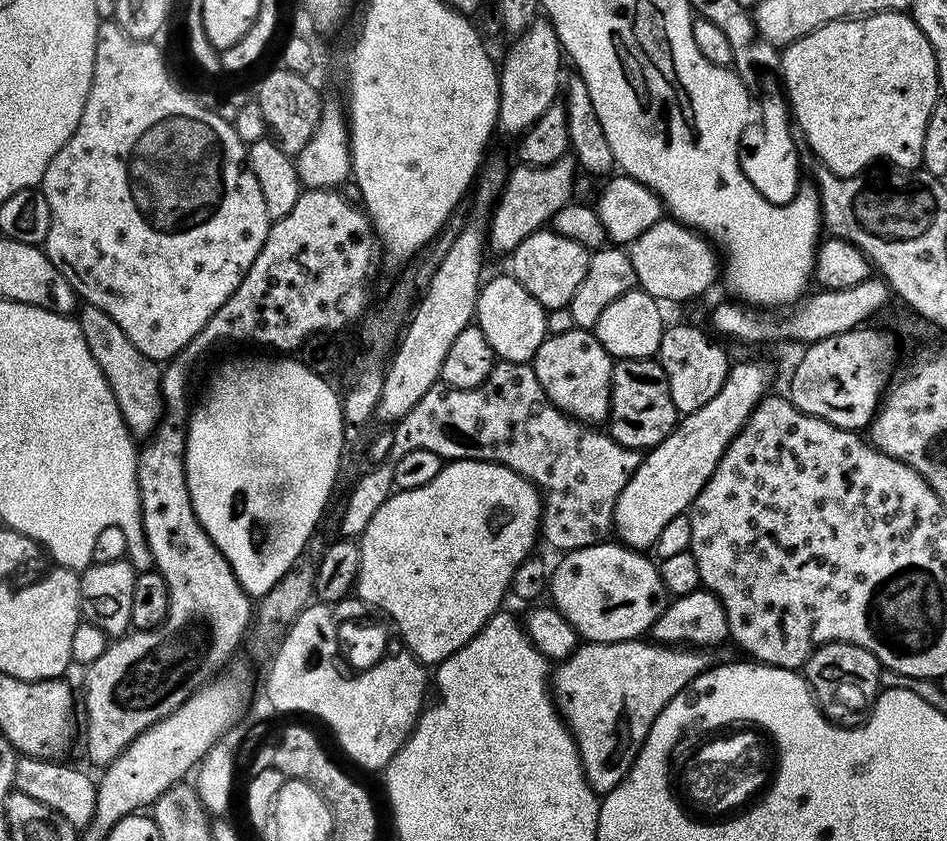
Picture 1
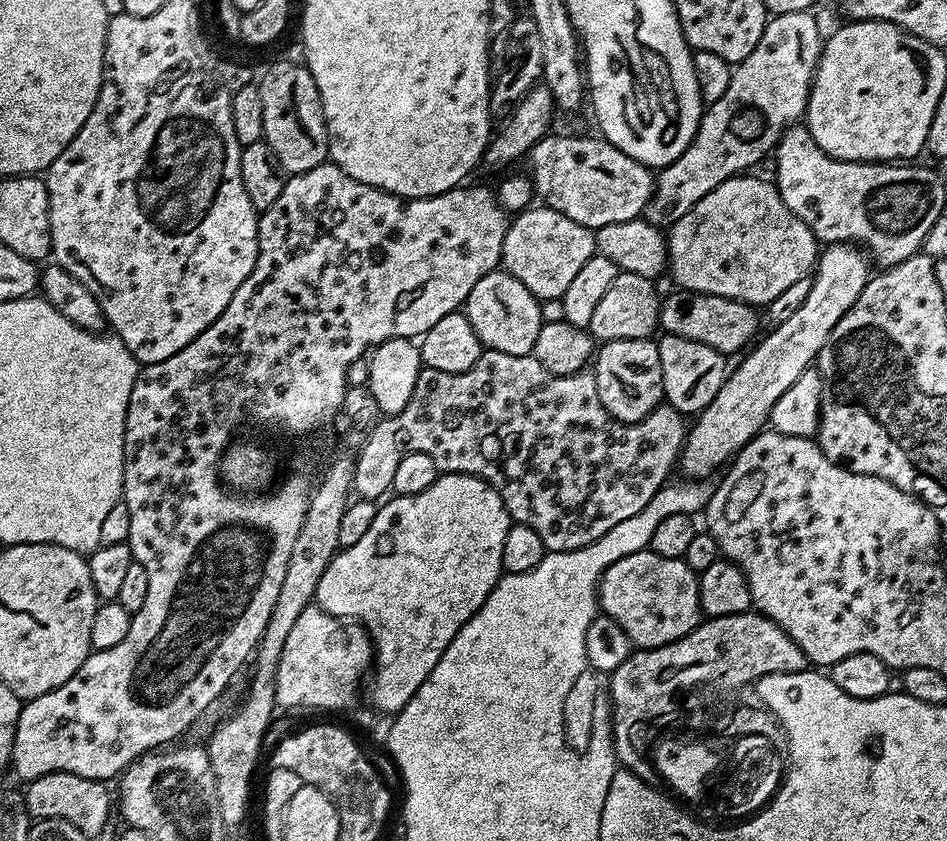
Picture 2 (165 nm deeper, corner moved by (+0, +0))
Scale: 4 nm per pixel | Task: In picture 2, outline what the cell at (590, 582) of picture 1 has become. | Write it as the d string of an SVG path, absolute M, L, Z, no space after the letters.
M651 550L626 554L600 575L598 608L626 630L637 649L666 646L700 623L700 581L682 558L662 558Z

